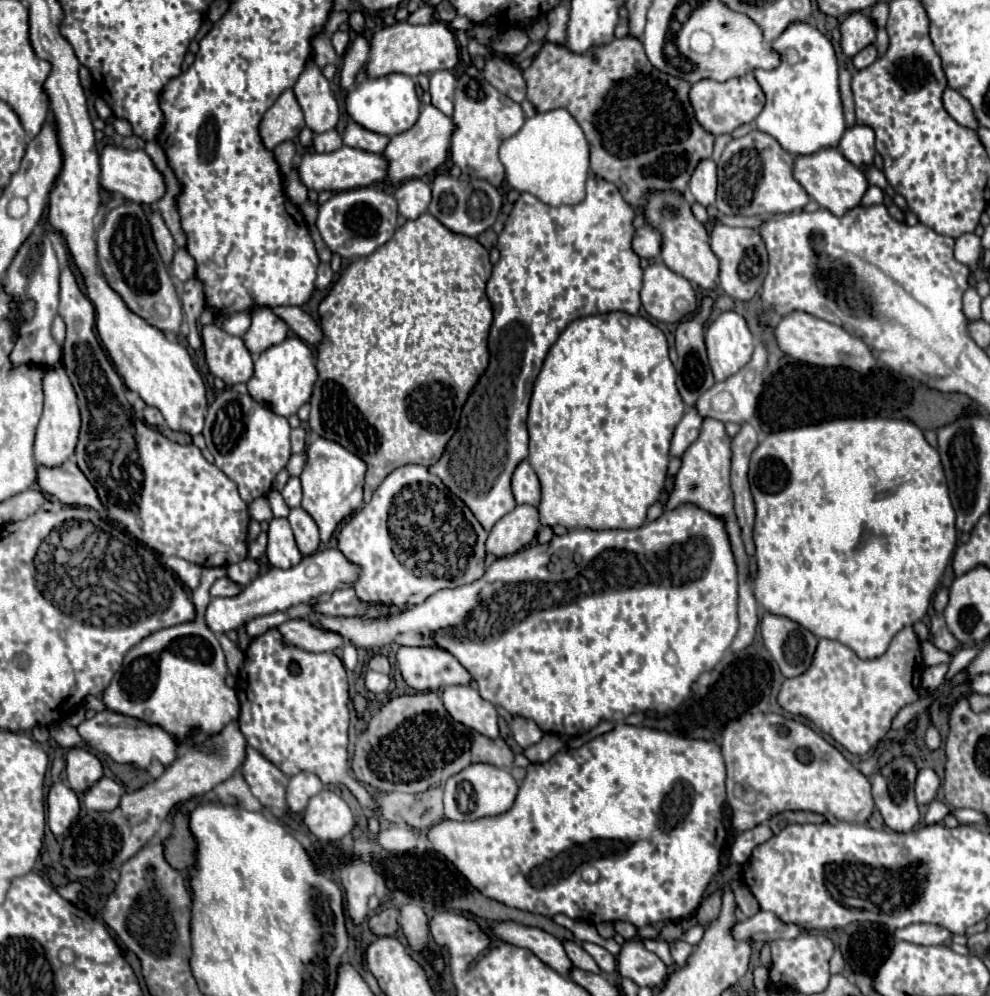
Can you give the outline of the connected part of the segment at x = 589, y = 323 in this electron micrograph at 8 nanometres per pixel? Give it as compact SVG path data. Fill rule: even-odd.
M606 313L606 315L590 315L572 321L558 337L558 341L548 351L548 357L542 365L542 371L534 383L534 393L530 401L528 413L528 433L530 433L530 455L528 461L534 467L540 485L542 485L542 501L538 505L540 523L542 525L562 525L566 529L636 529L648 521L648 507L660 499L660 493L668 475L670 461L670 441L674 435L676 423L682 419L686 407L676 389L676 369L668 357L668 343L664 333L652 325L644 317L624 315L624 313ZM618 317L628 317L628 325L622 325Z

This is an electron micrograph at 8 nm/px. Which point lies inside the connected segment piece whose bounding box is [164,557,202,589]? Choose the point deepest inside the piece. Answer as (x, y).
(189, 573)

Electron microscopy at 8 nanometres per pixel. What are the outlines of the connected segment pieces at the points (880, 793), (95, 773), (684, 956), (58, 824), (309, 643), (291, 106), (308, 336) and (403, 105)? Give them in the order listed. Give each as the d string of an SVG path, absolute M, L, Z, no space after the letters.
M898 757L892 763L884 765L874 777L872 777L872 797L876 803L876 809L880 811L884 825L890 831L896 833L908 833L912 831L912 827L918 823L920 813L918 813L918 805L914 799L914 781L916 781L916 773L918 769L914 767L914 763L908 757Z
M74 747L66 755L66 777L68 785L84 795L84 791L102 779L102 763L88 749Z
M678 941L678 943L672 943L670 945L670 953L672 953L672 959L676 961L678 967L684 967L684 963L688 963L688 957L692 955L694 947L684 943L684 941Z
M54 783L48 793L48 827L54 835L64 835L80 813L80 797L64 783Z
M290 619L278 627L282 641L286 645L304 649L308 653L322 653L322 651L334 651L342 645L342 637L330 631L322 631L314 627L308 619Z
M286 89L264 113L260 123L260 137L268 149L274 149L282 141L296 139L304 127L304 113L296 101L296 95L292 89Z
M274 307L274 313L280 315L288 325L290 329L300 337L304 339L306 343L318 347L324 339L324 333L320 331L320 327L314 323L314 319L304 313L300 307Z
M362 67L356 75L354 89L346 97L346 109L348 115L362 125L364 129L380 135L398 135L402 131L408 131L418 115L420 115L420 101L416 95L416 83L412 77L402 73L390 73L386 77L368 77L366 69Z

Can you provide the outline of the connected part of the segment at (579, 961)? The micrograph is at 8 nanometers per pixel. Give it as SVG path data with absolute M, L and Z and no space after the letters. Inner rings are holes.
M564 941L564 949L566 949L570 961L574 963L574 967L588 971L588 973L598 973L598 975L602 973L602 969L596 965L596 961L576 941Z

